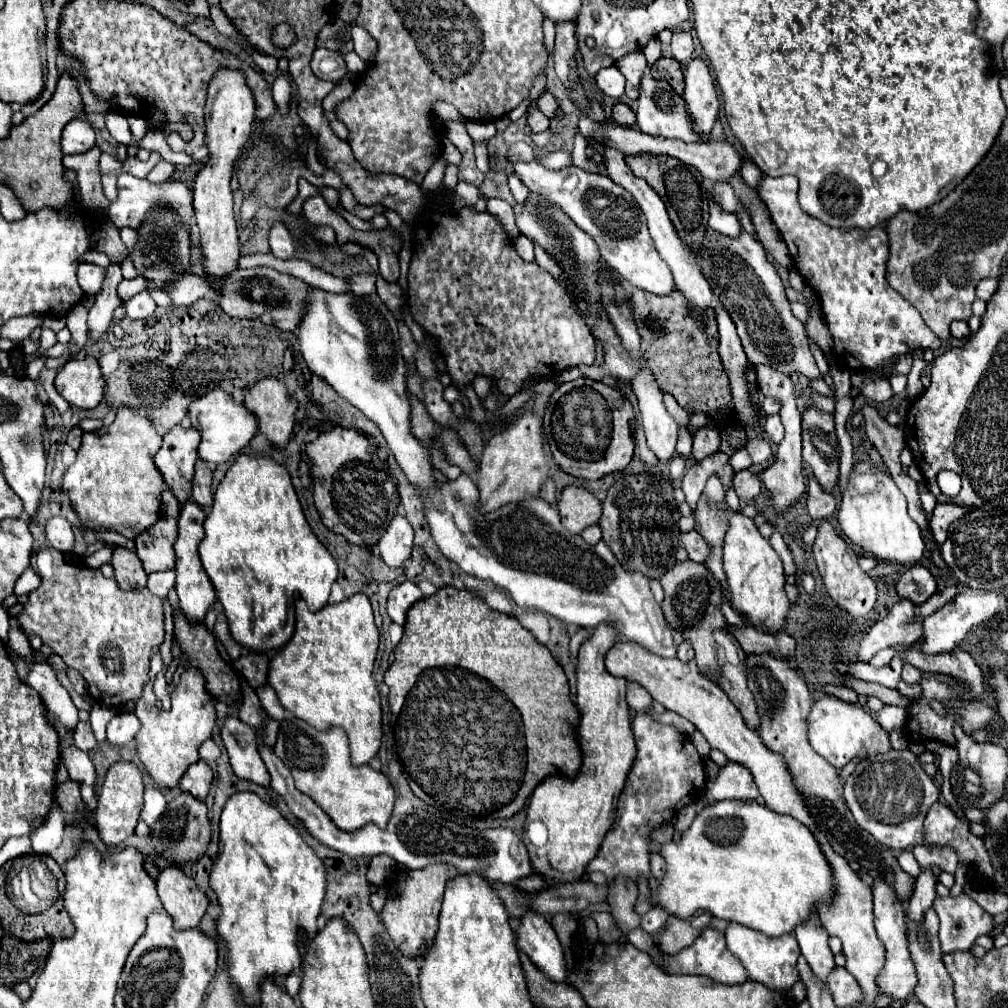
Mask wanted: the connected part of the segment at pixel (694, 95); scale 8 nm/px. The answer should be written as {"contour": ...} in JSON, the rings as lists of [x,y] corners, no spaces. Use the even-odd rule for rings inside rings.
{"contour":[[[695,58],[689,62],[683,96],[687,102],[687,112],[697,124],[697,132],[709,136],[719,114],[719,98],[715,90],[715,78],[705,60]]]}

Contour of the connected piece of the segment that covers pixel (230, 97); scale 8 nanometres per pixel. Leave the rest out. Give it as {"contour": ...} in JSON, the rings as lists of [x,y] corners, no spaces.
{"contour":[[[221,66],[209,80],[205,102],[205,146],[209,148],[209,160],[197,172],[193,188],[193,208],[205,256],[205,272],[209,276],[221,276],[221,272],[231,272],[233,268],[237,268],[237,260],[241,256],[233,212],[233,192],[229,182],[235,168],[235,160],[239,158],[243,146],[251,138],[253,124],[255,124],[255,96],[247,84],[245,72]]]}

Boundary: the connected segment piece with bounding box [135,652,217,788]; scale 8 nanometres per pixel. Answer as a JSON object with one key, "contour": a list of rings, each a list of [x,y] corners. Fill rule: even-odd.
{"contour":[[[155,652],[151,656],[151,670],[149,670],[149,682],[143,688],[141,698],[135,702],[135,716],[141,720],[141,730],[137,732],[137,754],[141,762],[145,764],[147,772],[151,778],[165,786],[165,788],[175,788],[179,778],[187,772],[191,764],[199,760],[199,746],[213,736],[213,728],[217,722],[217,710],[215,710],[215,696],[211,696],[205,688],[205,678],[201,670],[197,668],[187,668],[179,684],[171,690],[171,710],[165,712],[157,706],[157,698],[153,696],[153,680],[155,676],[163,670],[163,660],[161,654]]]}

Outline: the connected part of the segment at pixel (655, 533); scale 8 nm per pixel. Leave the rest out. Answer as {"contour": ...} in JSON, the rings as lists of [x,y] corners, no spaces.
{"contour":[[[625,474],[609,488],[603,502],[603,516],[599,520],[599,526],[603,530],[605,544],[609,544],[609,548],[621,560],[621,564],[625,564],[625,568],[637,570],[647,578],[659,578],[677,562],[675,554],[679,546],[679,518],[681,514],[673,496],[673,482],[669,478],[661,474]]]}

